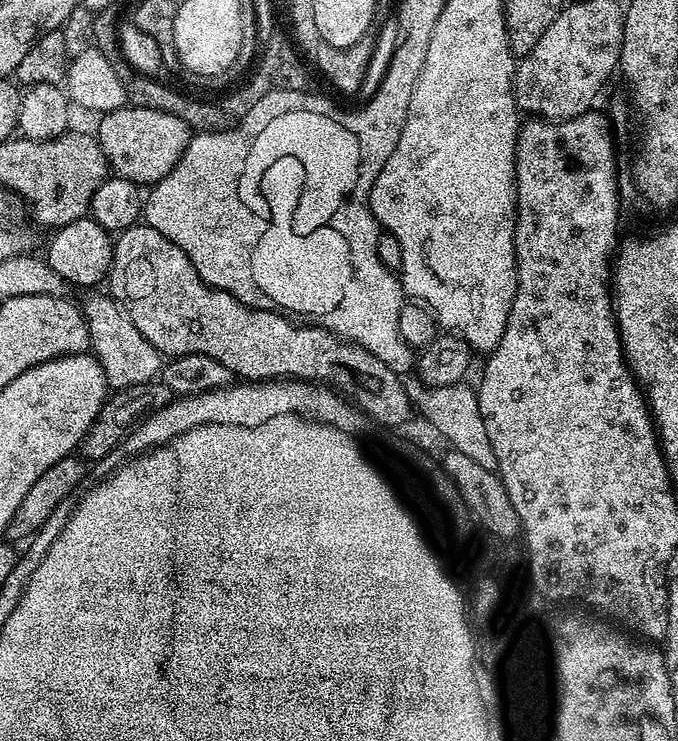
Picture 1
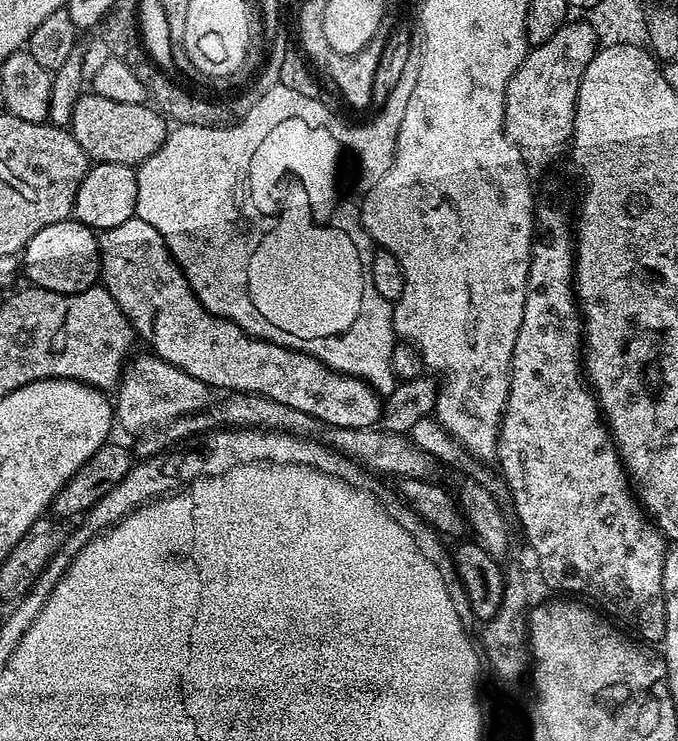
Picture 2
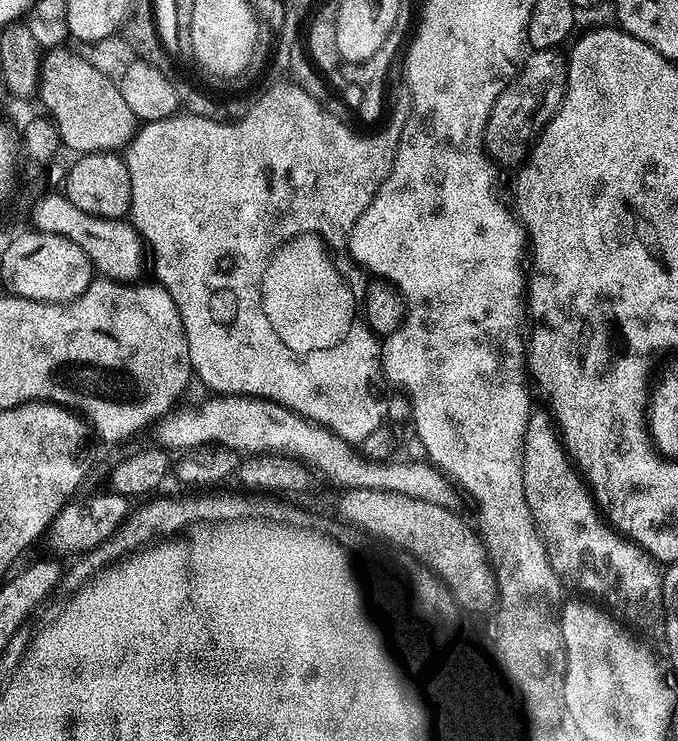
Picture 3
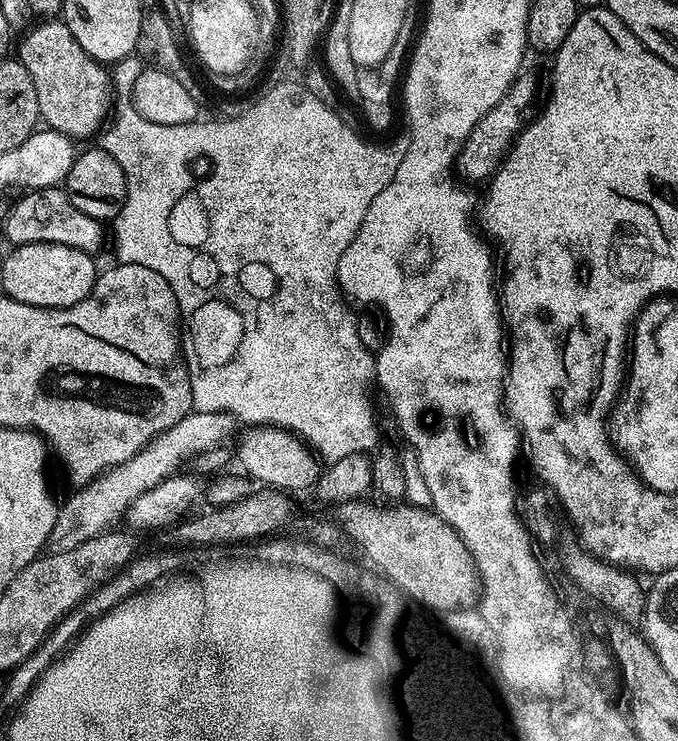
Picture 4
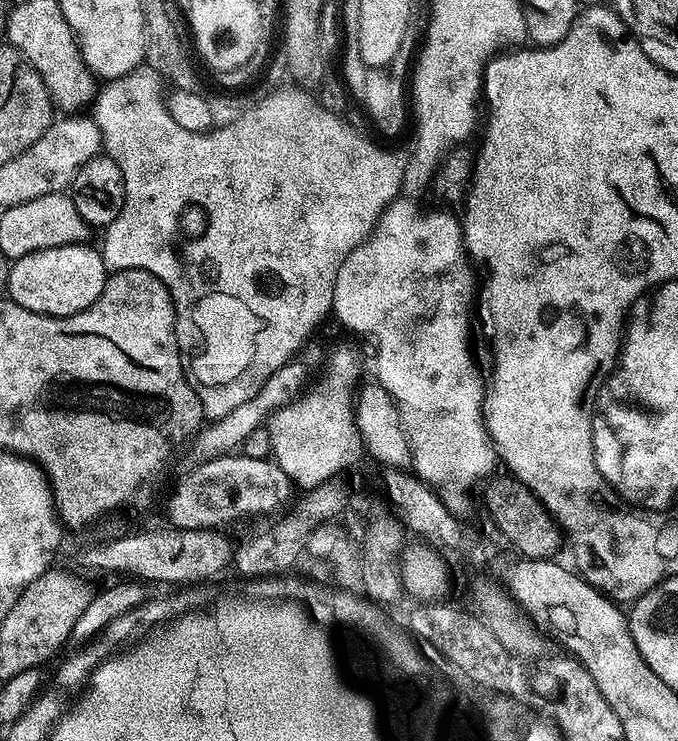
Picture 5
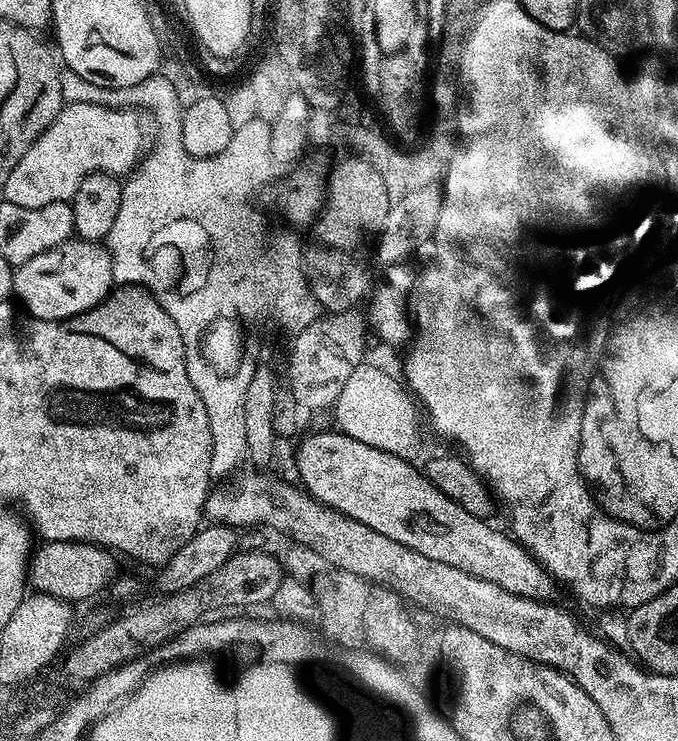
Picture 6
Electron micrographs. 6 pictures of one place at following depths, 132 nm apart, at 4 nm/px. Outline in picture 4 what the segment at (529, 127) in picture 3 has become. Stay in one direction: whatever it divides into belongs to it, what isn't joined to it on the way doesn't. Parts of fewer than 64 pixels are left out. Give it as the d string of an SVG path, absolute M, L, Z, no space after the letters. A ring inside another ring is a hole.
M528 70L521 71L514 83L508 87L503 98L480 119L478 126L474 126L470 138L466 138L460 156L456 159L456 168L465 181L481 180L484 182L495 174L496 169L507 156L508 149L515 144L517 136L528 127L533 119L537 111L536 95L539 92L540 84L536 81L535 74Z

